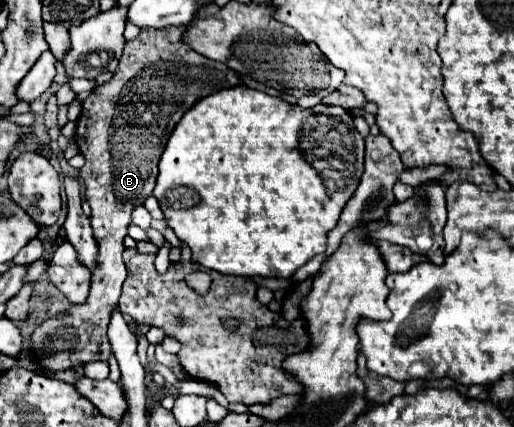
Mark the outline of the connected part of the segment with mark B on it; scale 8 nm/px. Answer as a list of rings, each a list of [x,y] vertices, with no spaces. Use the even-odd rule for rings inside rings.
[[[168,26],[168,28],[142,28],[142,32],[126,42],[124,54],[118,62],[118,68],[114,70],[114,76],[110,82],[96,86],[92,94],[86,98],[82,104],[82,114],[80,114],[80,124],[76,126],[74,140],[86,158],[86,166],[80,170],[78,180],[86,186],[86,200],[92,208],[92,232],[98,242],[98,258],[96,258],[96,268],[92,274],[92,284],[90,284],[90,294],[88,300],[82,306],[72,306],[66,312],[60,312],[56,318],[48,318],[42,322],[30,338],[30,354],[38,360],[38,366],[42,372],[60,372],[60,370],[70,370],[76,366],[82,366],[92,360],[108,360],[110,356],[110,342],[106,336],[106,328],[110,322],[112,312],[118,306],[122,282],[126,278],[126,266],[122,262],[122,252],[124,252],[124,236],[126,236],[126,226],[132,220],[132,208],[136,204],[142,204],[146,196],[152,194],[156,176],[158,176],[158,160],[166,148],[168,136],[180,122],[180,118],[204,96],[210,96],[218,90],[234,88],[242,84],[240,76],[228,68],[222,62],[212,62],[204,58],[202,54],[194,52],[184,40],[182,34],[186,32],[184,26]]]

